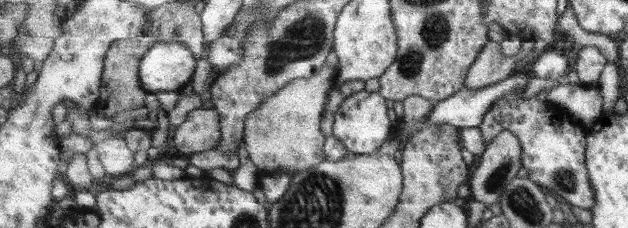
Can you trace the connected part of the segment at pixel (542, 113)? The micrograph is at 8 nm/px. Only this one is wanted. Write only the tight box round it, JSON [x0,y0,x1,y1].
[477,91,594,209]

